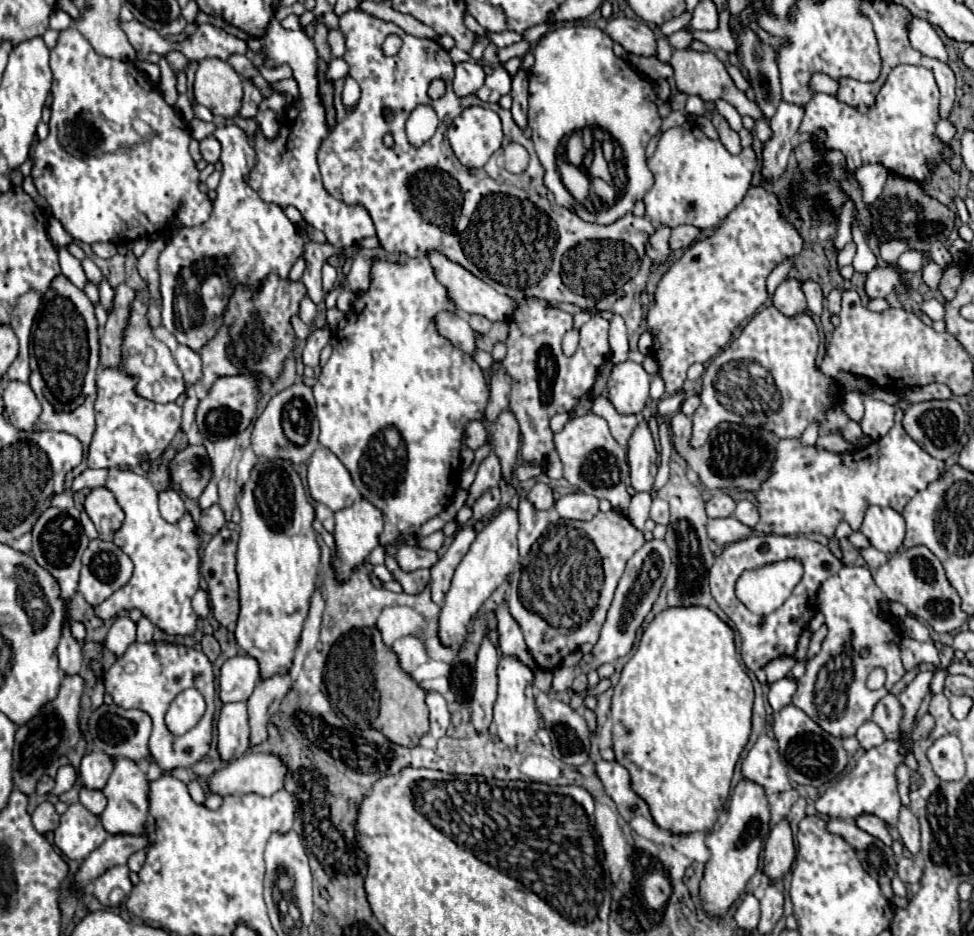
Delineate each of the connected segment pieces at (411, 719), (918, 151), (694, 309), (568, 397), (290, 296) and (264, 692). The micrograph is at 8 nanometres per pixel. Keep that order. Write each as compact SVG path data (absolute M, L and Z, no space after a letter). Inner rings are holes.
M375 629L373 633L373 649L375 649L375 685L377 691L381 693L381 705L379 705L379 717L375 721L377 729L391 741L401 747L417 747L419 739L429 731L429 711L425 705L425 695L423 691L401 667L395 657L395 653L383 645L379 631Z
M897 65L881 87L875 105L865 113L839 103L833 95L815 93L805 105L799 133L823 129L825 149L839 149L845 155L849 169L859 169L863 163L883 163L891 173L921 183L929 175L927 163L939 163L951 155L951 149L933 135L939 121L937 107L939 87L933 73L925 67Z
M755 185L747 191L741 205L717 227L711 237L695 241L685 249L685 253L661 277L655 289L653 309L647 313L647 331L653 335L653 355L659 363L659 375L665 381L667 395L681 391L687 379L687 369L693 363L707 363L711 357L715 357L729 343L733 331L745 319L751 319L757 313L757 309L767 301L765 281L769 273L783 259L799 255L801 249L803 239L783 215L777 195L761 185Z
M525 297L519 301L515 313L509 321L509 335L505 339L507 357L501 361L503 371L511 377L511 411L515 413L521 437L523 437L523 459L527 463L541 463L553 451L553 431L549 429L549 419L555 413L571 411L583 393L589 393L597 369L611 357L607 331L609 321L595 315L580 329L577 353L565 357L561 351L563 335L573 327L573 315L565 313L551 303Z
M269 275L257 293L237 287L225 311L225 323L221 327L223 331L201 351L203 377L199 385L209 391L217 377L237 373L259 373L263 379L275 381L283 369L285 357L293 349L293 329L289 319L299 313L299 301L305 297L305 293L307 289L301 281L283 281L275 275ZM251 301L265 301L265 305Z
M291 673L273 675L269 679L263 679L253 695L249 697L249 725L251 725L251 745L263 743L267 739L267 723L271 715L279 709L281 699L291 689Z

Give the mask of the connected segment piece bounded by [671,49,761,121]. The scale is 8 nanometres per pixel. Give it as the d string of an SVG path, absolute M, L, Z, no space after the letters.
M675 49L673 55L671 55L671 67L673 67L673 71L675 71L675 85L677 85L679 91L683 91L683 93L687 93L687 95L699 95L703 101L725 99L725 101L729 101L729 103L739 111L739 115L749 115L749 117L753 117L755 121L761 121L761 109L759 109L753 101L749 101L743 91L739 91L739 89L733 85L729 73L727 73L727 69L725 69L725 65L715 57L713 51Z

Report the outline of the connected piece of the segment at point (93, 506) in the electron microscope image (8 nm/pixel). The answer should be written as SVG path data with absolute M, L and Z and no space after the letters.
M105 487L93 489L85 499L85 511L89 519L95 523L99 537L105 541L113 541L113 535L121 529L123 511L117 505L111 491L107 491Z

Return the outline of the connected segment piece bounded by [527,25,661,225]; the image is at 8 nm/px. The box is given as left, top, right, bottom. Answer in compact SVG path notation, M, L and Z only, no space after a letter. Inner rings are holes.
M565 25L549 31L539 39L533 47L535 65L529 71L529 127L533 129L533 145L537 157L545 169L545 185L555 195L557 205L577 213L583 221L609 225L617 221L615 217L621 215L627 207L633 207L635 201L643 199L643 195L653 187L653 173L651 181L639 181L641 171L649 171L645 163L645 147L651 137L661 129L661 117L657 113L657 105L649 99L649 83L643 79L631 65L619 59L613 53L613 39L601 31L599 27L589 25ZM599 125L607 129L623 149L625 155L625 191L623 197L605 211L589 213L585 211L573 195L561 183L557 171L557 157L555 151L565 135L571 135L575 129Z

